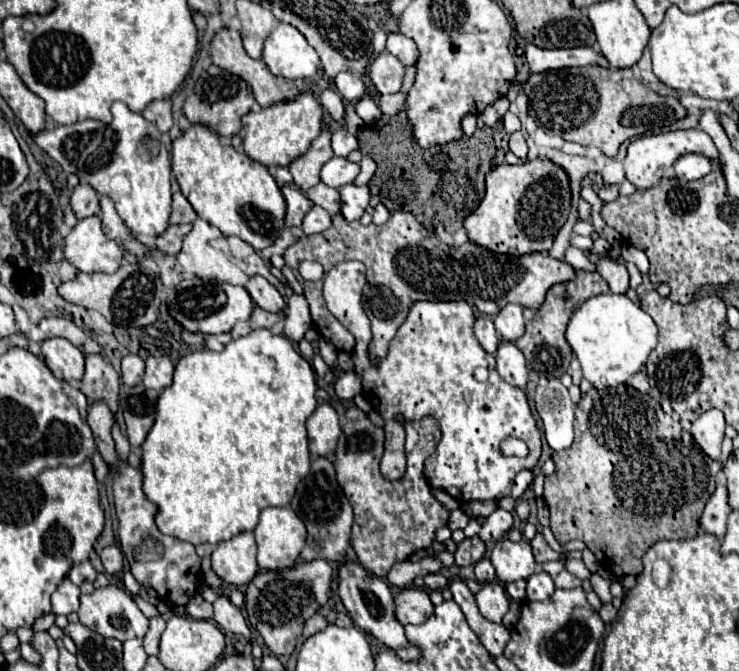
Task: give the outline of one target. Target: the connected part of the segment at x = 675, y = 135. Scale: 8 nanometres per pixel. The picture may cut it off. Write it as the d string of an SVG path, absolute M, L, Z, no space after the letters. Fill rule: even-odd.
M681 129L681 131L659 133L659 135L645 135L645 137L639 137L639 139L631 141L631 145L627 149L627 157L625 157L625 177L637 189L655 187L659 183L659 179L663 177L663 171L687 153L703 153L703 155L711 157L715 161L715 165L719 165L719 161L717 161L719 153L717 153L711 137L705 131L701 131L701 129Z

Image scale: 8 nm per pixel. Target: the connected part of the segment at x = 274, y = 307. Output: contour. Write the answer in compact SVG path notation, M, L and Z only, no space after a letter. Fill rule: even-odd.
M251 277L249 293L251 293L253 301L269 313L285 313L287 311L287 303L281 297L281 293L273 285L269 285L263 277Z

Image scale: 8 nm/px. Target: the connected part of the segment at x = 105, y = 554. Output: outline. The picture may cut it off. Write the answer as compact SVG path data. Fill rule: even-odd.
M109 545L101 551L101 561L103 561L103 567L107 573L115 575L123 569L123 553L117 545Z

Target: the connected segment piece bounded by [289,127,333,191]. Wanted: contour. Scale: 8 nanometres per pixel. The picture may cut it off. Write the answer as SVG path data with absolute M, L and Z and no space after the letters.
M323 127L321 135L311 143L309 151L301 157L297 157L291 165L289 171L293 175L293 183L301 189L307 191L319 183L319 169L333 157L331 153L331 133L327 127Z

